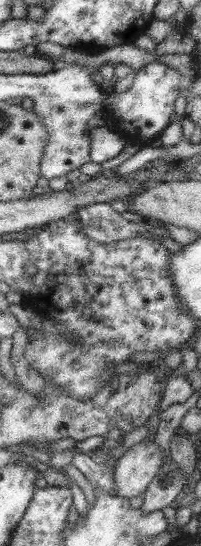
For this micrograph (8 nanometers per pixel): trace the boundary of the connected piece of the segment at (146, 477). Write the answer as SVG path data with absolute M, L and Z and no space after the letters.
M155 439L142 440L132 445L114 465L114 489L116 496L127 499L143 495L150 480L162 465L161 450Z

